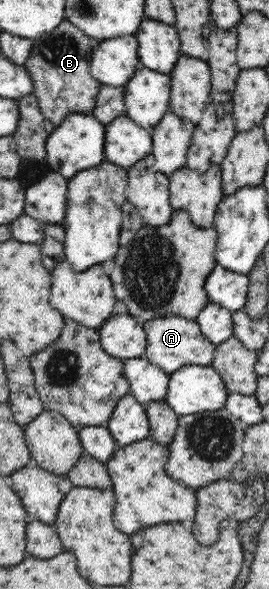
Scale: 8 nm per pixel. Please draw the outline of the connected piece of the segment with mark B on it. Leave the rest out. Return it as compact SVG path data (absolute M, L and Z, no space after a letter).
M64 20L55 30L34 39L31 56L25 68L34 84L34 95L39 99L41 113L58 127L70 114L91 114L97 104L97 95L103 86L90 73L90 54L96 40Z

